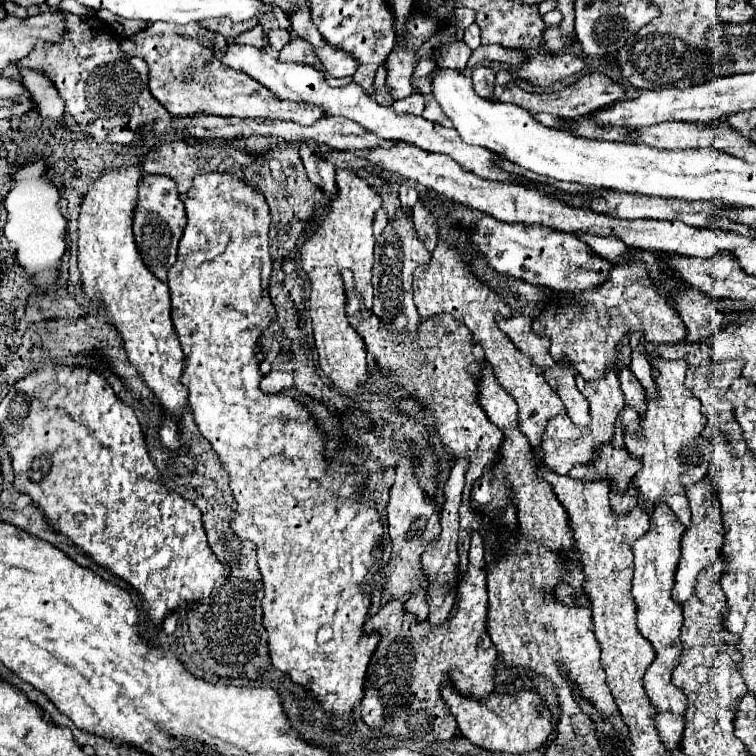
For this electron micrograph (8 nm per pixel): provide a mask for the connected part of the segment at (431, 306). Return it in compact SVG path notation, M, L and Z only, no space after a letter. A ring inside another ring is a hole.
M438 242L432 260L426 268L418 268L414 272L414 304L422 320L434 318L440 314L450 314L456 322L464 324L470 330L472 342L480 344L486 354L486 362L494 370L496 382L516 400L518 404L518 426L522 434L528 438L532 448L542 446L544 430L548 428L548 422L554 416L566 414L564 404L560 396L544 382L542 370L534 364L530 364L528 358L524 358L522 352L514 348L510 338L498 328L496 324L496 314L498 314L498 304L496 298L492 296L492 290L478 282L468 270L462 260L462 256L452 250L446 242Z

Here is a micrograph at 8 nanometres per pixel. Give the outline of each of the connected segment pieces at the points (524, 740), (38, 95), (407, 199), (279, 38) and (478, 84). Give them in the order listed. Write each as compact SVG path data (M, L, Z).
M446 682L442 686L442 698L450 710L450 714L458 722L458 730L464 738L468 738L474 746L494 752L522 754L528 750L544 748L550 732L552 732L552 716L548 708L540 706L540 696L534 690L520 692L518 696L500 696L490 694L486 700L474 700L458 694Z
M22 70L22 76L24 76L24 86L34 96L36 110L42 116L48 116L62 124L64 102L58 98L58 92L52 86L52 82L42 72L36 72L36 70Z
M402 184L402 186L400 186L400 190L398 190L398 198L400 198L400 202L402 202L402 206L404 206L404 208L412 210L412 208L414 208L414 204L418 202L418 192L416 192L416 188Z
M276 28L276 30L270 30L270 32L268 32L268 40L270 40L270 46L272 46L276 52L280 52L280 50L290 42L290 34L288 34L288 30L284 30L284 28Z
M476 66L472 70L472 82L474 82L476 94L480 94L482 98L492 98L492 90L494 90L494 72L492 72L492 68Z

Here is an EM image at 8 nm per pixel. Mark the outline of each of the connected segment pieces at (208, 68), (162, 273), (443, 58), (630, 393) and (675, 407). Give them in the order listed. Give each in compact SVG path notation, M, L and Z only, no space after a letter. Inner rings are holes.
M154 22L150 28L138 32L136 42L132 38L120 40L120 50L130 56L140 56L148 64L148 80L152 96L172 114L172 116L196 116L196 114L214 114L214 116L238 116L238 118L270 118L282 122L314 124L324 112L312 104L294 104L282 102L266 86L260 86L248 74L224 66L220 56L224 54L226 40L206 28L190 28ZM204 38L216 38L216 50L204 46Z
M146 174L140 180L138 204L136 204L136 214L132 218L132 228L144 264L160 280L166 280L168 268L176 262L176 248L184 226L186 226L186 212L184 212L184 202L180 200L180 194L176 190L176 182L172 182L172 178L164 178L158 174Z
M450 42L440 48L438 52L438 64L446 68L462 68L468 64L472 50L466 46L466 42Z
M628 366L620 368L620 384L626 396L626 404L634 408L636 414L642 414L644 412L644 388L640 386L640 382L636 380L636 376L630 372Z
M650 358L652 366L660 370L660 376L654 378L660 398L648 402L648 410L644 418L640 420L640 434L624 434L624 444L628 454L632 458L638 458L642 468L632 478L632 486L638 490L642 504L648 510L654 510L658 504L666 504L678 522L688 528L690 522L690 508L686 500L686 488L700 482L702 476L708 470L708 456L706 456L706 442L700 438L700 432L704 428L704 418L702 418L702 404L698 398L692 396L690 390L684 388L684 374L686 374L686 362L684 360L674 360L666 362L662 358ZM696 448L696 458L692 450Z

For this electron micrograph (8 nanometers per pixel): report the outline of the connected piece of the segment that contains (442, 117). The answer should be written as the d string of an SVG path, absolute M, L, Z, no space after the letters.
M430 98L428 102L426 102L426 108L424 108L424 114L422 114L426 120L432 120L432 122L438 122L438 124L442 124L444 128L448 128L448 124L452 124L448 118L446 118L446 114L442 112L442 108L440 108L440 104L434 100L434 98Z

